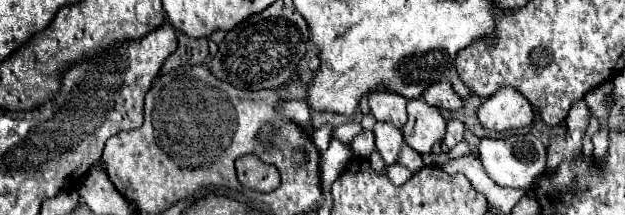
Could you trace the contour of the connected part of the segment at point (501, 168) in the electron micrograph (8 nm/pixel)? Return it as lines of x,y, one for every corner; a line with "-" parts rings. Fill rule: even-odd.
519,132
511,134
507,138
481,138
479,142
479,158
489,172
489,178
497,182
499,186
509,186
509,188
523,188
529,190
537,178
545,172
545,146
541,140
537,140
531,132

